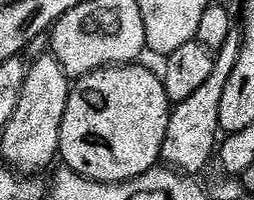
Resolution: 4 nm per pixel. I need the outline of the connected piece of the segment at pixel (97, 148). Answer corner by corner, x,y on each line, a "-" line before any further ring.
141,64
113,66
88,74
71,87
66,116
62,120
59,157
63,165
91,182
119,184
133,182
161,161
166,140
170,103
159,73
151,74

